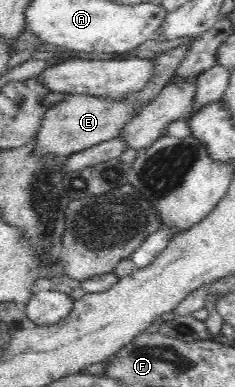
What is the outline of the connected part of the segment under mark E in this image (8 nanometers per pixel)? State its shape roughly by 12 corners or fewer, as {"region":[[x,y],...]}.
{"region":[[68,95],[46,111],[32,155],[66,158],[116,138],[130,98]]}

